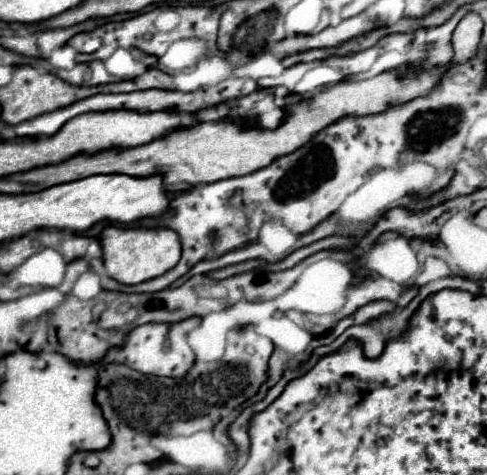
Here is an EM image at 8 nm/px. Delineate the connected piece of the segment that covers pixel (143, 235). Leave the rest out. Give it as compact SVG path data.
M109 225L101 231L101 247L103 247L103 263L109 277L123 285L137 285L147 279L159 277L181 257L181 241L175 231L169 227L149 229L149 227L117 227Z

